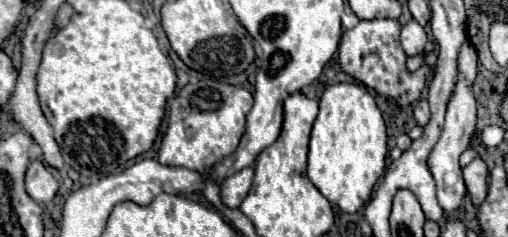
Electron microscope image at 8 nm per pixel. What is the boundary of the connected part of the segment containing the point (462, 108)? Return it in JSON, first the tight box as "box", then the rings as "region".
{"box":[428,43,478,215],"region":[[[470,43],[462,45],[460,51],[460,59],[458,59],[458,67],[460,67],[460,79],[458,85],[452,93],[452,99],[448,103],[446,109],[446,123],[444,123],[444,131],[442,137],[438,139],[438,143],[434,145],[430,157],[428,157],[428,169],[436,181],[436,189],[438,189],[438,203],[444,209],[446,215],[450,215],[452,211],[456,211],[466,195],[466,185],[462,179],[462,169],[458,165],[458,157],[462,155],[464,149],[468,149],[470,145],[470,135],[476,129],[476,101],[472,95],[472,83],[476,77],[476,65],[478,65],[478,55],[474,51],[474,47]]]}

